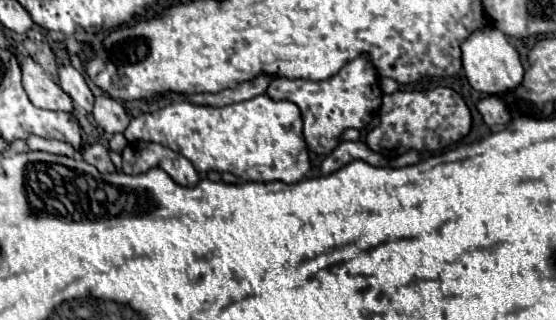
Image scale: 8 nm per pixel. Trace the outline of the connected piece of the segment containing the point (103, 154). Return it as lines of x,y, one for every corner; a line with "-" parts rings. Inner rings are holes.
90,145
88,149
82,151
82,157
86,163
94,165
100,173
114,173
116,171
116,167
112,165
112,161
108,157
108,151
102,145

